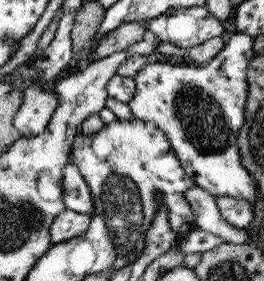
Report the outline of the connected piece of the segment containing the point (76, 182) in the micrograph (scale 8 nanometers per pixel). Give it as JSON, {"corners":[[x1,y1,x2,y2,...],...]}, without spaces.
{"corners":[[66,164,62,170,63,199,66,210,91,214,94,209,92,193,88,183,84,181,83,175,80,175,80,169,76,165]]}

